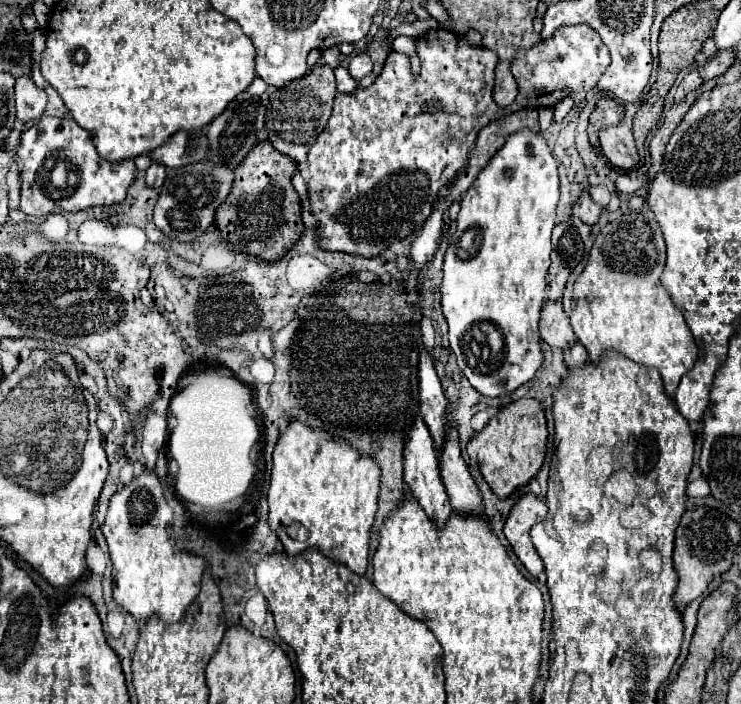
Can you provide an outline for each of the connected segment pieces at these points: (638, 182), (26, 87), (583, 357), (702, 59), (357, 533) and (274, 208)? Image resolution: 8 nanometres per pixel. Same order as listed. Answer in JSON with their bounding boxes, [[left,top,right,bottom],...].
[[616,174,648,194],[14,78,46,122],[564,342,588,370],[698,38,718,66],[268,422,380,576],[214,140,304,262]]

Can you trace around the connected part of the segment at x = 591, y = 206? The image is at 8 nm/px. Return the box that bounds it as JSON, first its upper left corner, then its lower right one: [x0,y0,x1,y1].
[574,194,602,226]

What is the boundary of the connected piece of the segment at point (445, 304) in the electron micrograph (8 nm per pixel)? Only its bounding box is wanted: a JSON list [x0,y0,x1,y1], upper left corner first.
[440,130,560,396]

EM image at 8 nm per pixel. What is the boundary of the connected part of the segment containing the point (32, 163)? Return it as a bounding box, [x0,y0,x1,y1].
[14,116,136,216]

